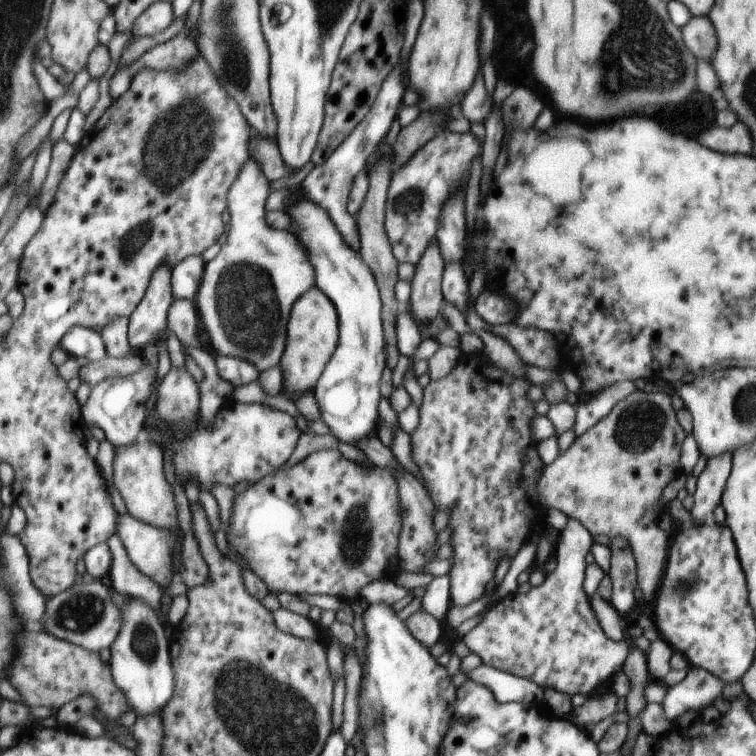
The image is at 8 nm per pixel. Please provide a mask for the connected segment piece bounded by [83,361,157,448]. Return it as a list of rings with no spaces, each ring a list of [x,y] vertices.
[[[145,361],[145,366],[133,376],[113,377],[99,382],[91,388],[91,393],[83,405],[85,424],[103,430],[112,446],[123,448],[135,444],[142,436],[143,424],[147,418],[147,404],[153,394],[155,374],[157,369]]]

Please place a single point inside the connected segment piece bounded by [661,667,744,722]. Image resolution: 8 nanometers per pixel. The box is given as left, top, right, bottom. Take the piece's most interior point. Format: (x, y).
(698, 689)

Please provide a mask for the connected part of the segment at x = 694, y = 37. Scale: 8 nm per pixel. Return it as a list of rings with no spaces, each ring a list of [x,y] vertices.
[[[691,18],[687,22],[687,26],[681,28],[685,47],[693,50],[693,54],[697,54],[697,58],[701,60],[711,60],[711,54],[715,50],[715,32],[709,24],[707,18]]]

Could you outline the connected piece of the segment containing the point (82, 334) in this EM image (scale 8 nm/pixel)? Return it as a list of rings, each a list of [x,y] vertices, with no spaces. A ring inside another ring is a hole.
[[[81,325],[69,330],[69,335],[61,344],[73,357],[85,357],[89,361],[99,361],[107,356],[107,347],[101,334]]]

